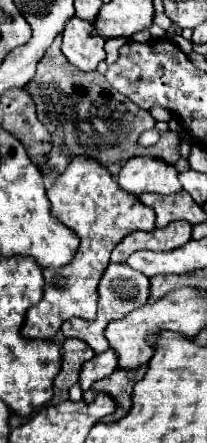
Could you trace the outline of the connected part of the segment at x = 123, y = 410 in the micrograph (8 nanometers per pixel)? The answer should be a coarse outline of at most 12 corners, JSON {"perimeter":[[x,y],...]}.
{"perimeter":[[148,364],[118,370],[92,386],[118,404],[104,422],[120,420],[132,408],[132,388]]}

